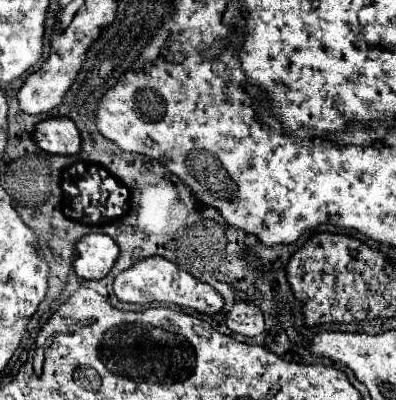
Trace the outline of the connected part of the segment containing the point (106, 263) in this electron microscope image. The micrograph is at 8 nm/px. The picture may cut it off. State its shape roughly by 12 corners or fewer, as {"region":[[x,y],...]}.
{"region":[[86,234],[74,246],[72,268],[86,280],[104,278],[118,258],[106,234]]}

